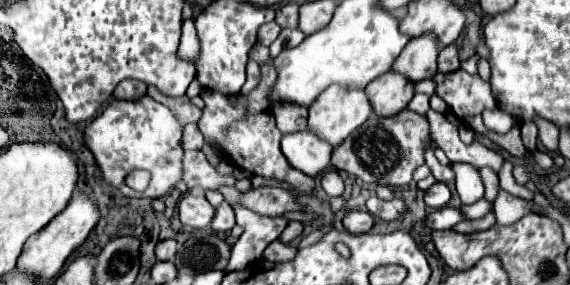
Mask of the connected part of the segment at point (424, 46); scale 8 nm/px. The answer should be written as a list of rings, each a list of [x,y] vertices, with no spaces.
[[[426,33],[422,37],[416,37],[408,41],[400,57],[394,61],[392,71],[404,73],[412,83],[418,83],[422,79],[432,79],[436,75],[436,55],[438,55],[438,41],[436,35]]]

